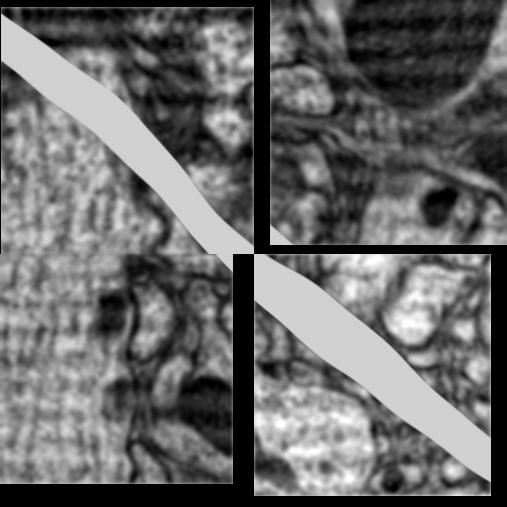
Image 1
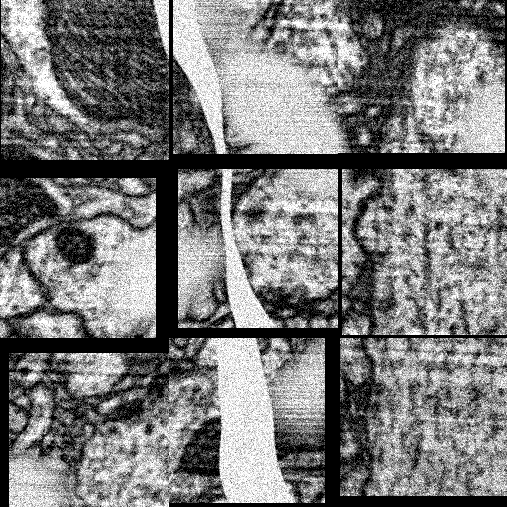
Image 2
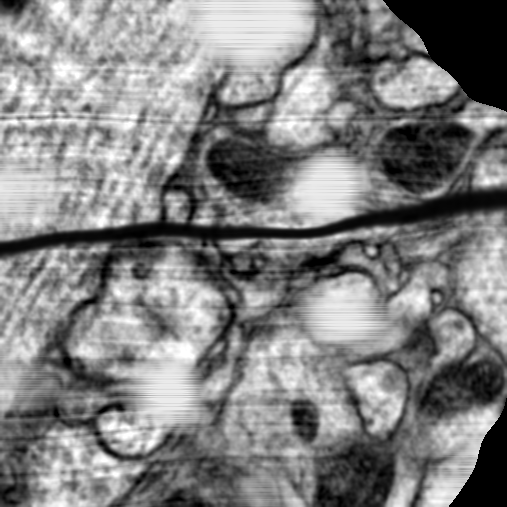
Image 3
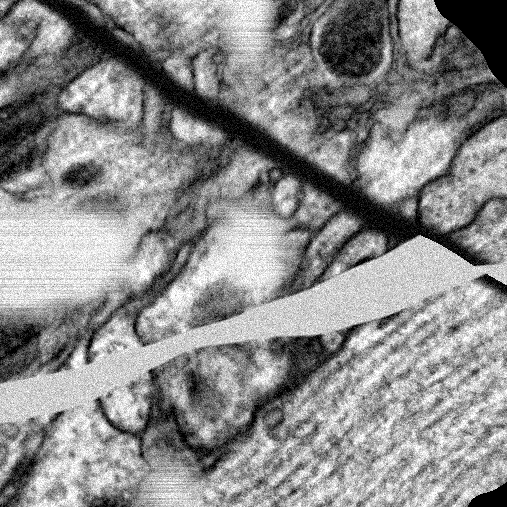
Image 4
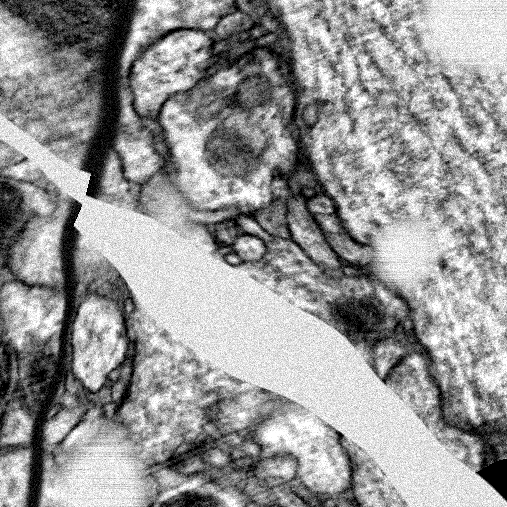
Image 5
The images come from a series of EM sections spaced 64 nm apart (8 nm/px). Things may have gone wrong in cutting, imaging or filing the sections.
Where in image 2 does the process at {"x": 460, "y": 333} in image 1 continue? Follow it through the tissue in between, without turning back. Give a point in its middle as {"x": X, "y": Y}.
{"x": 28, "y": 370}

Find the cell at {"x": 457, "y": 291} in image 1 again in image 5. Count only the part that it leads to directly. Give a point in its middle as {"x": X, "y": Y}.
{"x": 99, "y": 337}

